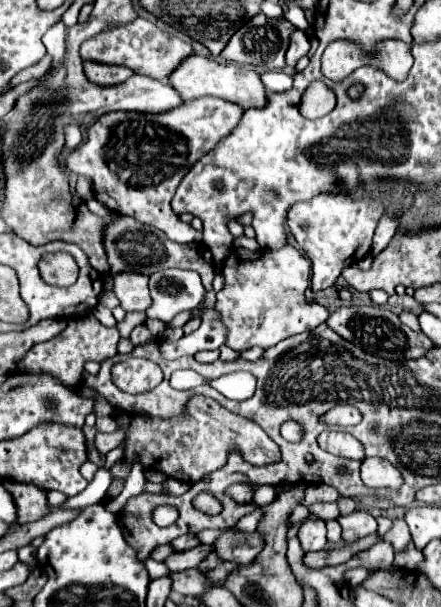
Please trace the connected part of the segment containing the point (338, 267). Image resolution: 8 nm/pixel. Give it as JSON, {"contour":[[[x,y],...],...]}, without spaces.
{"contour":[[[320,194],[310,202],[298,202],[290,208],[288,212],[288,228],[300,248],[306,252],[306,258],[312,262],[312,288],[314,290],[324,290],[334,286],[334,280],[340,276],[340,272],[346,266],[356,264],[362,260],[372,246],[372,236],[376,230],[376,224],[382,216],[382,206],[376,200],[370,198],[358,198],[354,194]]]}

